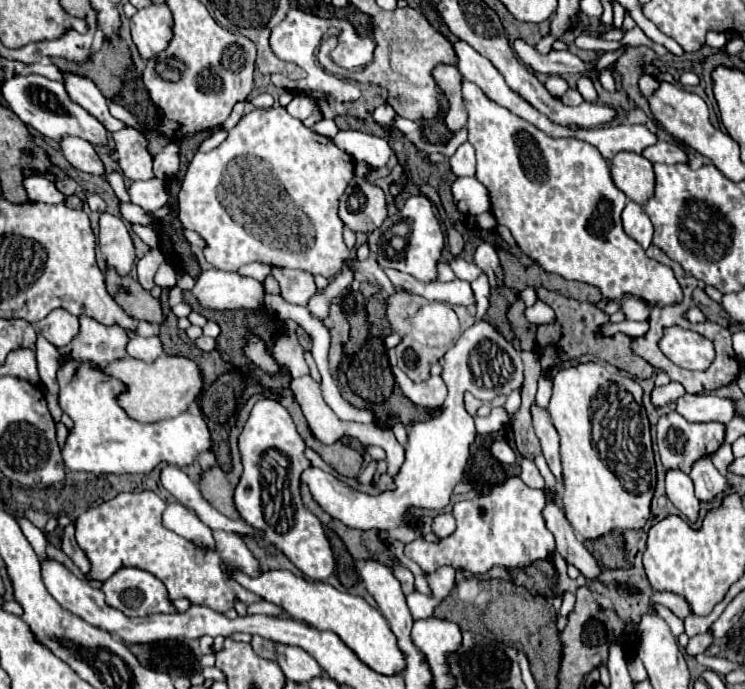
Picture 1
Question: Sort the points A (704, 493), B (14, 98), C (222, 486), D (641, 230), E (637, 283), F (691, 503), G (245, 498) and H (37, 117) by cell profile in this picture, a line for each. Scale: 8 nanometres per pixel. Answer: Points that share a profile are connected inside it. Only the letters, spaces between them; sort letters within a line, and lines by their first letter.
A
B H
C
D
E
F
G

